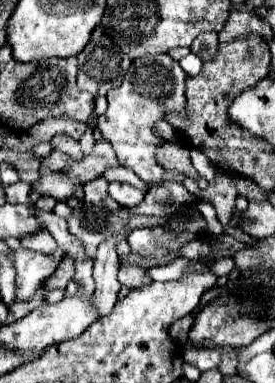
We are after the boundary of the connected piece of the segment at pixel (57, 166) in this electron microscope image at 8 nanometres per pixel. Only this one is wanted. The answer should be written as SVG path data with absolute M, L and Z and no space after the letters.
M51 151L51 155L49 157L45 157L45 159L41 159L41 163L43 163L43 167L47 167L49 171L63 171L63 167L69 167L69 157L67 155L63 155L63 153L59 153L59 151Z

